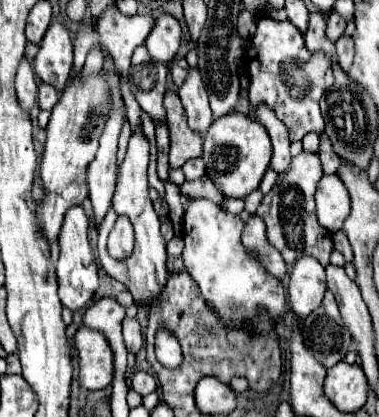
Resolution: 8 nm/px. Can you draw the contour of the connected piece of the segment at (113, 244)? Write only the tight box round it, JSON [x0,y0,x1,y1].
[107,217,133,259]

